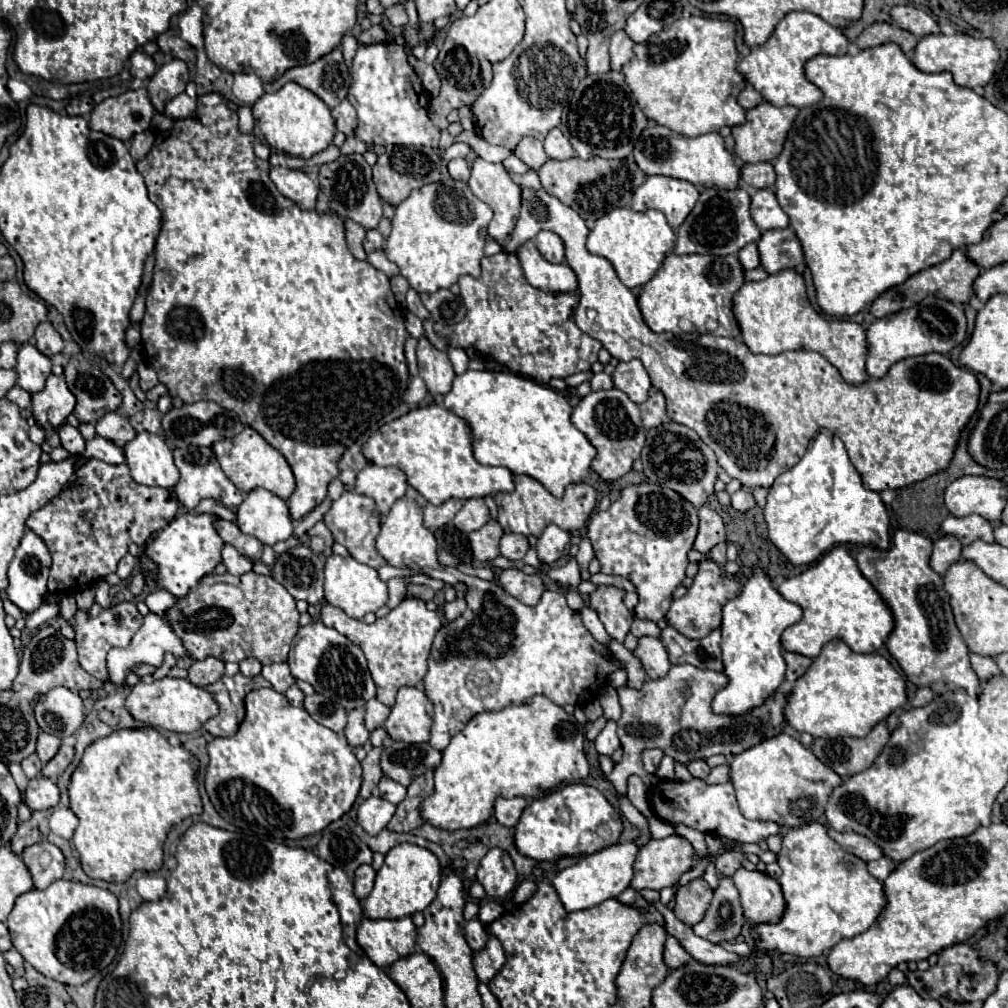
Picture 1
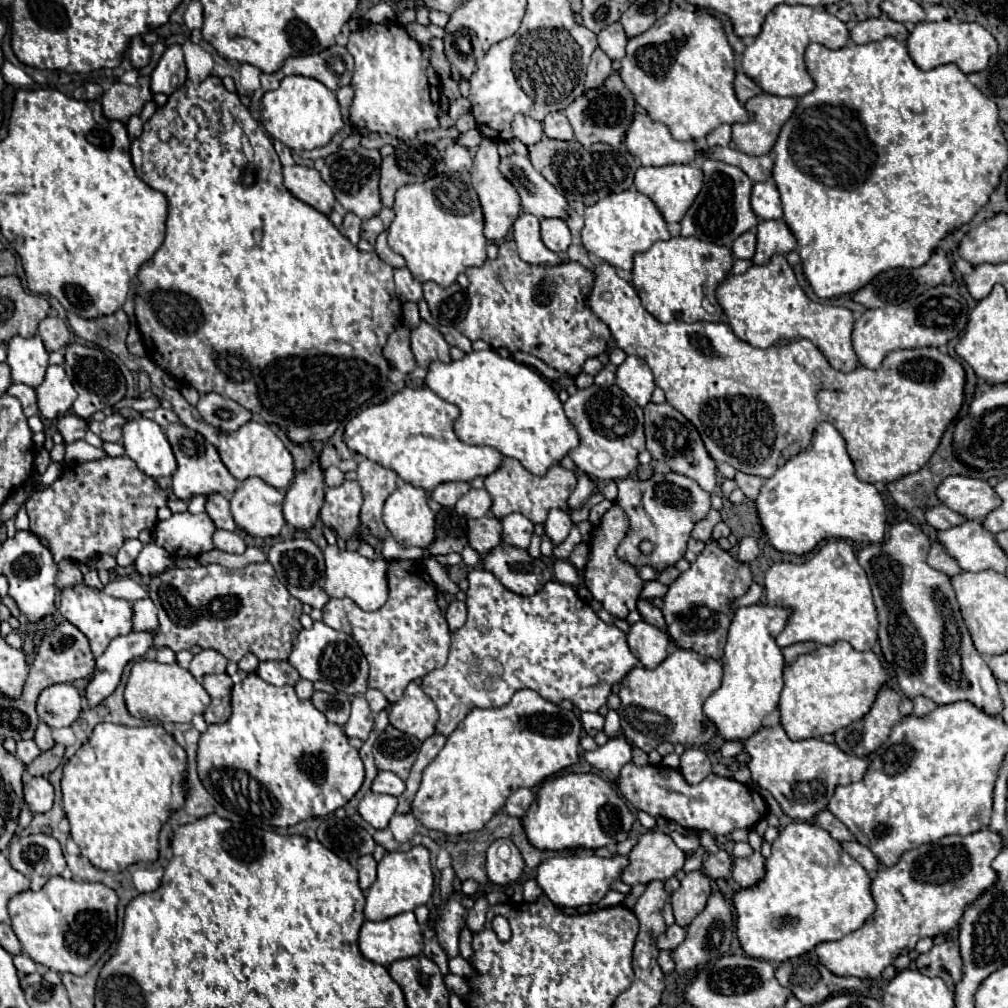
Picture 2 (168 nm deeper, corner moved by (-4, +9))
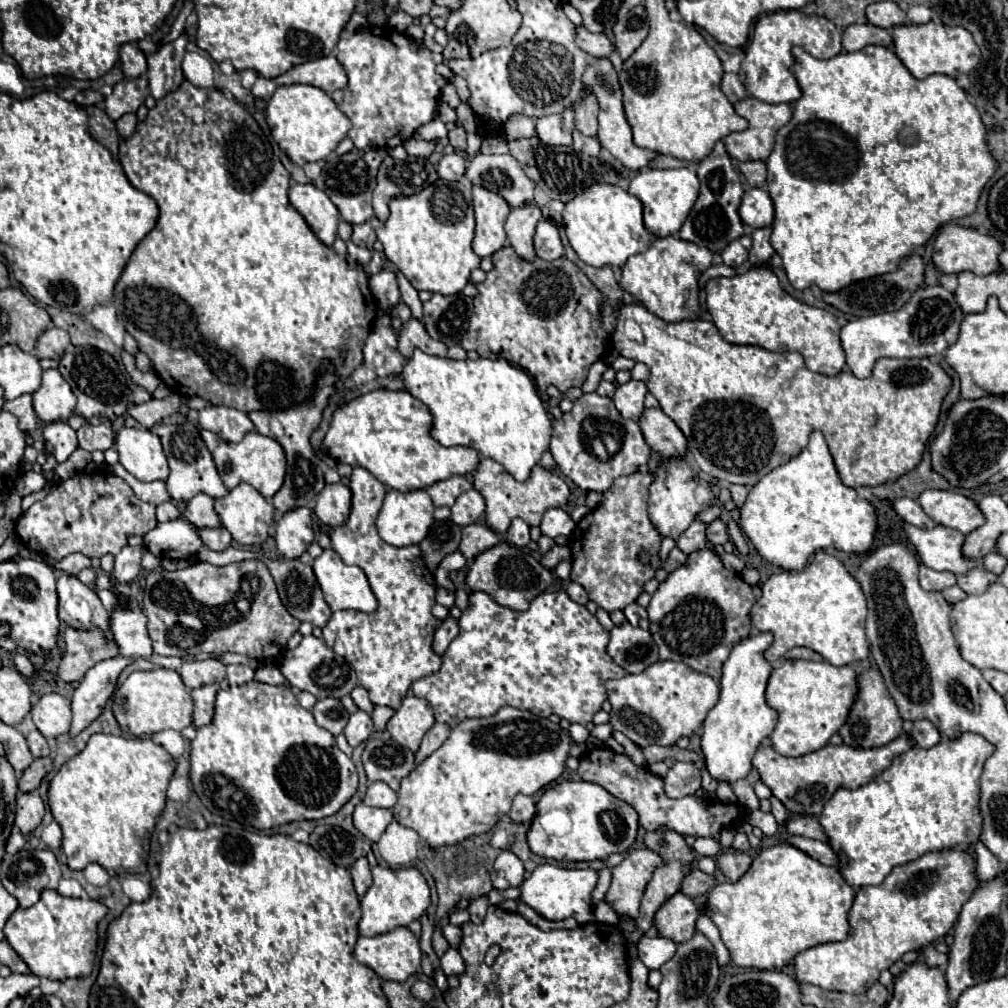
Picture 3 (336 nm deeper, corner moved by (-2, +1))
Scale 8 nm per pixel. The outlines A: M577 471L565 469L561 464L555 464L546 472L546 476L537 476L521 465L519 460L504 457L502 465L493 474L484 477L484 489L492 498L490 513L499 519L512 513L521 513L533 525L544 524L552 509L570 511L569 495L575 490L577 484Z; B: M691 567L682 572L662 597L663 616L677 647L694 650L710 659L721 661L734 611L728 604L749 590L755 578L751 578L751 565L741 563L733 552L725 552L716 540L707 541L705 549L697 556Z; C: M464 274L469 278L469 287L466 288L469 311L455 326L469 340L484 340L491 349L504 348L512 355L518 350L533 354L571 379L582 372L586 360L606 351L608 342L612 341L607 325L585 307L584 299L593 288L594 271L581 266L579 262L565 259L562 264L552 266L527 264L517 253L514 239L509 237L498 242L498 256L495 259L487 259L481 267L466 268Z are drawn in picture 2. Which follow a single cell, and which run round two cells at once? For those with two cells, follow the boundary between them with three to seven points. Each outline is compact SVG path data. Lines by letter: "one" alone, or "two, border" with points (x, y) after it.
A: one
B: one
C: one

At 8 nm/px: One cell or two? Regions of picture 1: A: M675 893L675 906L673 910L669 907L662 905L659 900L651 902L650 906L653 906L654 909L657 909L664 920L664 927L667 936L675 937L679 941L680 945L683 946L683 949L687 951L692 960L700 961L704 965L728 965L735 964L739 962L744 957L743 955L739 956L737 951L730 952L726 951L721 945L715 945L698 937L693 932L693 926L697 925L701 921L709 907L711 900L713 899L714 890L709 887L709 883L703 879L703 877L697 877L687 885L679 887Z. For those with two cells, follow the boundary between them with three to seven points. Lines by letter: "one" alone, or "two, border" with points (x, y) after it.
A: two, border (672, 910), (680, 920), (692, 928)

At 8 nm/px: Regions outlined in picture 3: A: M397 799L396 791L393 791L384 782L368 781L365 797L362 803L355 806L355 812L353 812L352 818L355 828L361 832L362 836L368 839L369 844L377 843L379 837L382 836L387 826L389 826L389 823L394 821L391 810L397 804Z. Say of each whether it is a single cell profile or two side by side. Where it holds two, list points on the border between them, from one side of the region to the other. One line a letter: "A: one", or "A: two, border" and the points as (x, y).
A: two, border (362, 803), (376, 806), (390, 810)

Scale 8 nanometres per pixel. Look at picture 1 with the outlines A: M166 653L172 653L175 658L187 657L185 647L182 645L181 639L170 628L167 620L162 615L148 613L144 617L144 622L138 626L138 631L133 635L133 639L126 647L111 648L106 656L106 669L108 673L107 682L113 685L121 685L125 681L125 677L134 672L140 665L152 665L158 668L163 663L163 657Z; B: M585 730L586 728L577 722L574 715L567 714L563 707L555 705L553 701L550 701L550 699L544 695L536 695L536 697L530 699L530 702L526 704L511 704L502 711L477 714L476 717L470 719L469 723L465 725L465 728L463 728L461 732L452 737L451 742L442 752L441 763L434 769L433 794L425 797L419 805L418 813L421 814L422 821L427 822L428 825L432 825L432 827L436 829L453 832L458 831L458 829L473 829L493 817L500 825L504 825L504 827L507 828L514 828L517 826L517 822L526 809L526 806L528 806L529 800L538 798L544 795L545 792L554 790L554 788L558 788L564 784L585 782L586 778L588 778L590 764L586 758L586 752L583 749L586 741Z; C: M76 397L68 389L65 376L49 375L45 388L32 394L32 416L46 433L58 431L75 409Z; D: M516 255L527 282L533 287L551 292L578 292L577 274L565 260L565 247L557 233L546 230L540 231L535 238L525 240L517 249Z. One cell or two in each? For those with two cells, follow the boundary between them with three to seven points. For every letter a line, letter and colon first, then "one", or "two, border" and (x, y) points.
A: one
B: two, border (529, 799), (523, 796), (499, 797), (493, 803), (493, 816)
C: one
D: two, border (534, 238), (534, 245), (546, 260), (555, 263), (565, 262)

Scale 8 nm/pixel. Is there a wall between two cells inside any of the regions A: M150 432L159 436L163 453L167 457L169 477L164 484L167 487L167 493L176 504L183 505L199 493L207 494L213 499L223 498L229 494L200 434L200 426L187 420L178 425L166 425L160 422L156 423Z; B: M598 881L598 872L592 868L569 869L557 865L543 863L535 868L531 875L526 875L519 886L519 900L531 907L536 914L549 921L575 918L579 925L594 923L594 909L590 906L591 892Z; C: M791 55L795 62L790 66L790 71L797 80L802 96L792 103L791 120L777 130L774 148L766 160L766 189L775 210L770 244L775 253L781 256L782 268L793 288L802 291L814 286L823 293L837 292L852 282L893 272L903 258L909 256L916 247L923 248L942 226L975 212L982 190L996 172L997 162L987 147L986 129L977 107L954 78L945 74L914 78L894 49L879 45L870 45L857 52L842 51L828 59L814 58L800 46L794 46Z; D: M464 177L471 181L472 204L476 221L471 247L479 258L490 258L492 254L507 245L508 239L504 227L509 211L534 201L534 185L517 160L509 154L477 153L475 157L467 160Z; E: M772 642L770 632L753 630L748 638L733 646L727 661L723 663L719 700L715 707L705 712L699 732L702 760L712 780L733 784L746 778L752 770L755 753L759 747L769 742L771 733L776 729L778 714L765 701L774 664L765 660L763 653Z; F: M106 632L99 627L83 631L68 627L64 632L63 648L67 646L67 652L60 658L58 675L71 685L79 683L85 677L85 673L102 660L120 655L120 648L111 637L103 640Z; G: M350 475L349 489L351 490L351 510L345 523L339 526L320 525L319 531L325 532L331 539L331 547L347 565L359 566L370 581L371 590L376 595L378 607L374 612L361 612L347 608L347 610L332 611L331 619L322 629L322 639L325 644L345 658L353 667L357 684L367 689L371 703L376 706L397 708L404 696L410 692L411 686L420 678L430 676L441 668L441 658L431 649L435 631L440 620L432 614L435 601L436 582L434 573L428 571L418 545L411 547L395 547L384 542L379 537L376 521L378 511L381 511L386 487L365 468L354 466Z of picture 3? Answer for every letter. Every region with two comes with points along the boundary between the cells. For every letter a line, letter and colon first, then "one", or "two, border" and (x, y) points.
A: one
B: one
C: one
D: two, border (472, 185), (482, 185), (494, 191), (512, 208)
E: one
F: one
G: one

